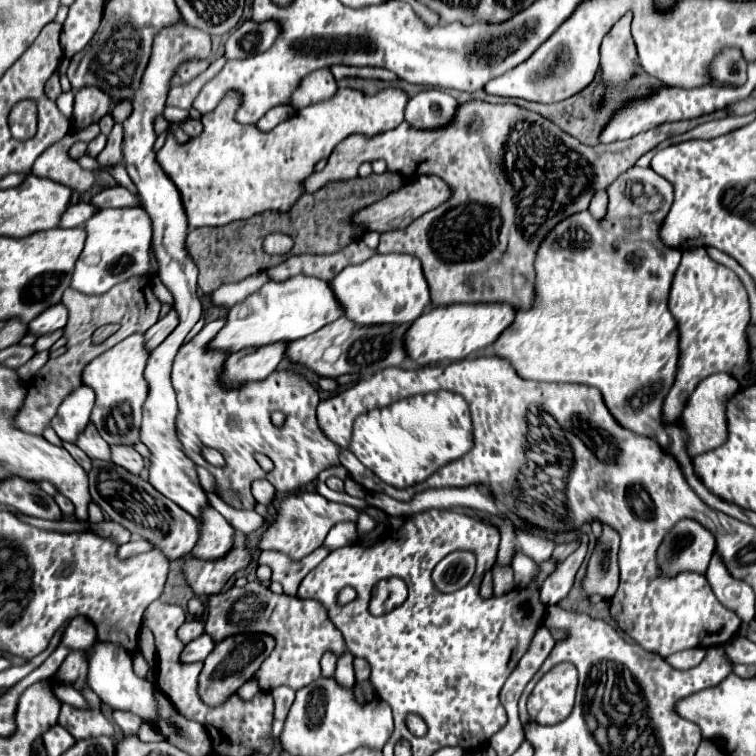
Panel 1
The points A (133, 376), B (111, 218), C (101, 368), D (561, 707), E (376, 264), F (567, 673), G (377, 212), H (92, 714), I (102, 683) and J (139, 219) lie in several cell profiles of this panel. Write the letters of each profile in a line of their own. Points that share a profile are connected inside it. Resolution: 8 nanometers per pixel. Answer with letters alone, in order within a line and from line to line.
A C
B J
D F
E
G
H
I

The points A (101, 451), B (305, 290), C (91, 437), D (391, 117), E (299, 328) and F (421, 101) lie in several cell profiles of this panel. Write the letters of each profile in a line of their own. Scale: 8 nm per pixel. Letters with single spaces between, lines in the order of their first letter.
A C
B E
D
F

